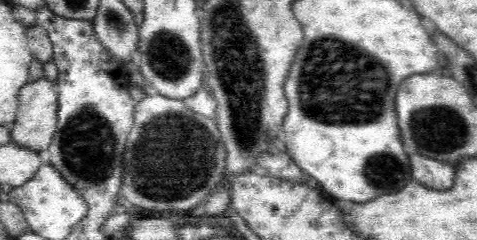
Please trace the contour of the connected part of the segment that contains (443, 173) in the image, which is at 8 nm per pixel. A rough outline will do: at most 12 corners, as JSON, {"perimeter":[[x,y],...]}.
{"perimeter":[[413,153],[412,179],[432,189],[453,186],[452,164]]}

